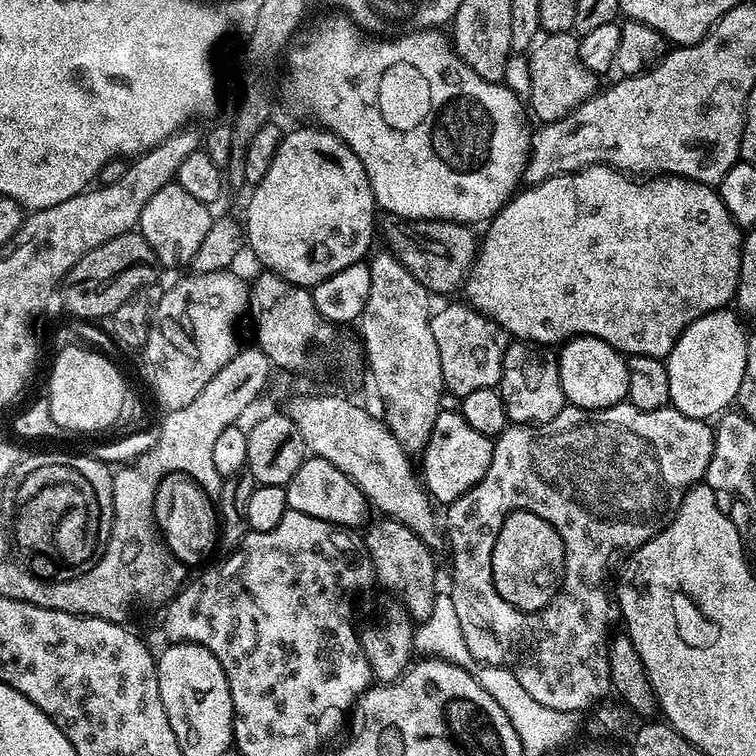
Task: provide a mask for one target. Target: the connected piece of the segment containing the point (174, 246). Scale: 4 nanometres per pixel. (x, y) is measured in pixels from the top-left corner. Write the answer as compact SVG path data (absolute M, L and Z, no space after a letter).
M175 182L162 186L162 190L158 190L154 198L150 198L146 210L142 210L138 232L150 246L161 269L180 268L183 264L184 267L191 265L212 225L212 211L209 205L198 202L198 198L186 194L186 190L182 190L182 186Z

